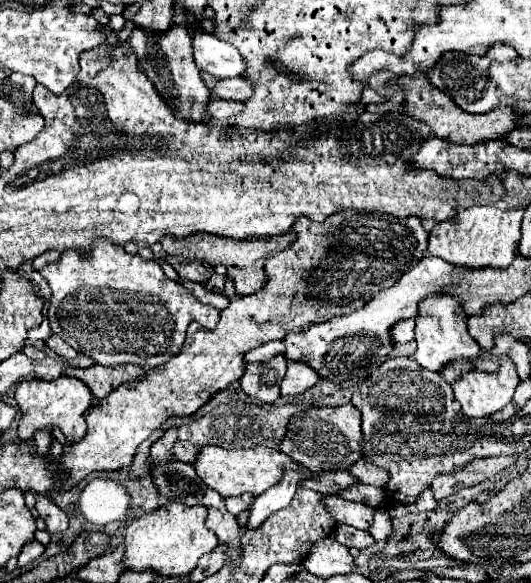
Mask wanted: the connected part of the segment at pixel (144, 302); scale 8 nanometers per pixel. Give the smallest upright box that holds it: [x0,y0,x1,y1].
[40,238,220,368]

